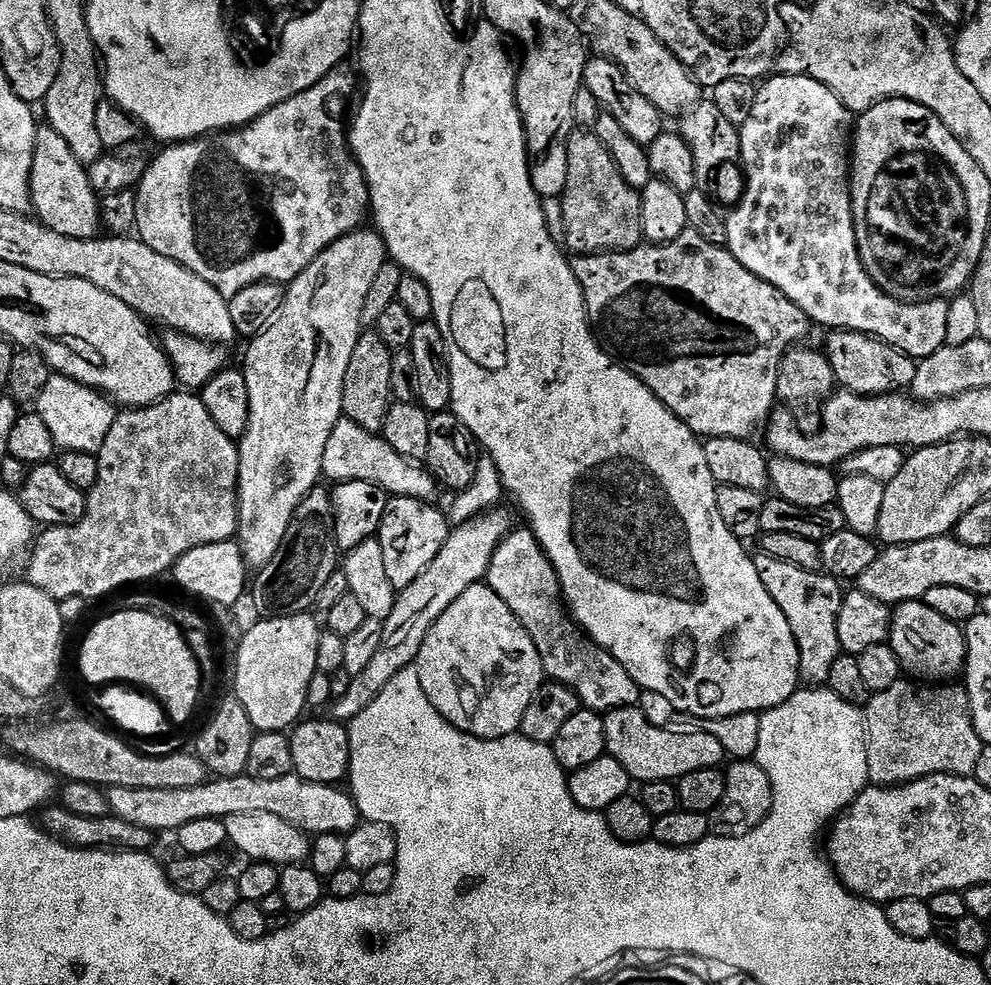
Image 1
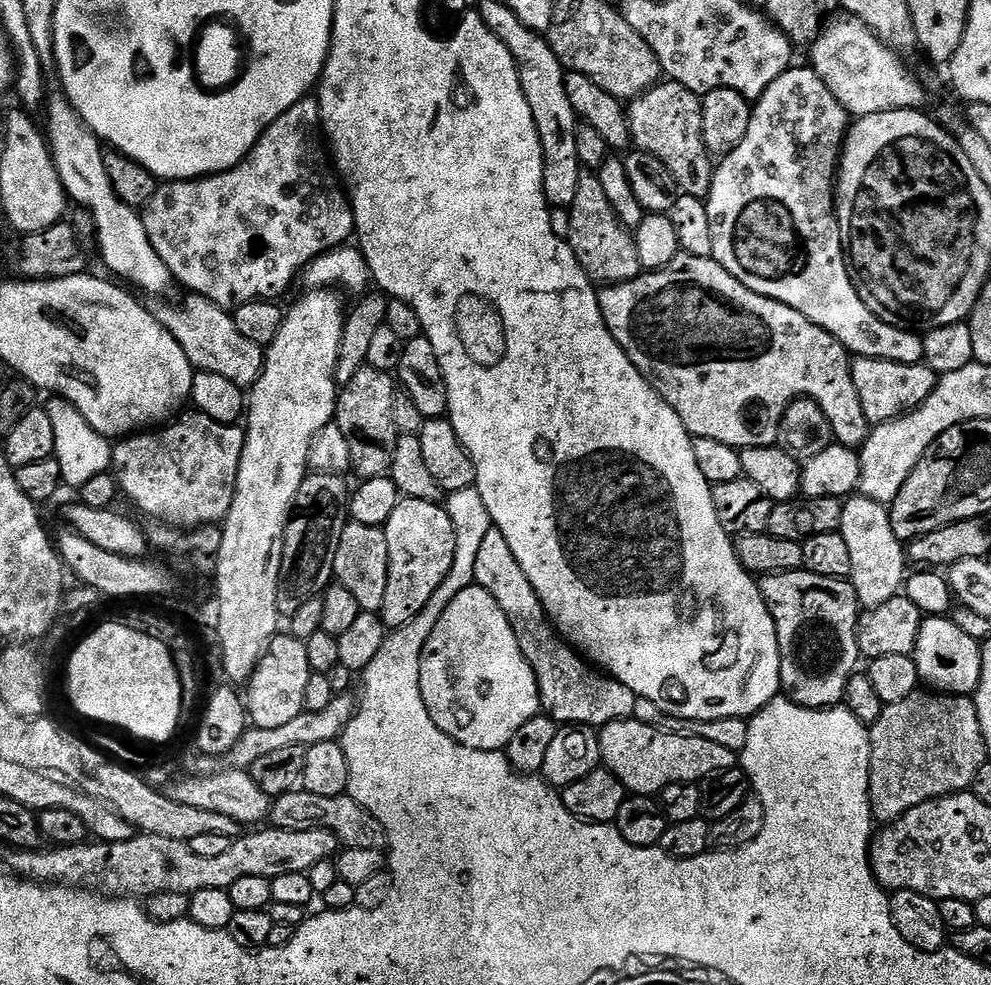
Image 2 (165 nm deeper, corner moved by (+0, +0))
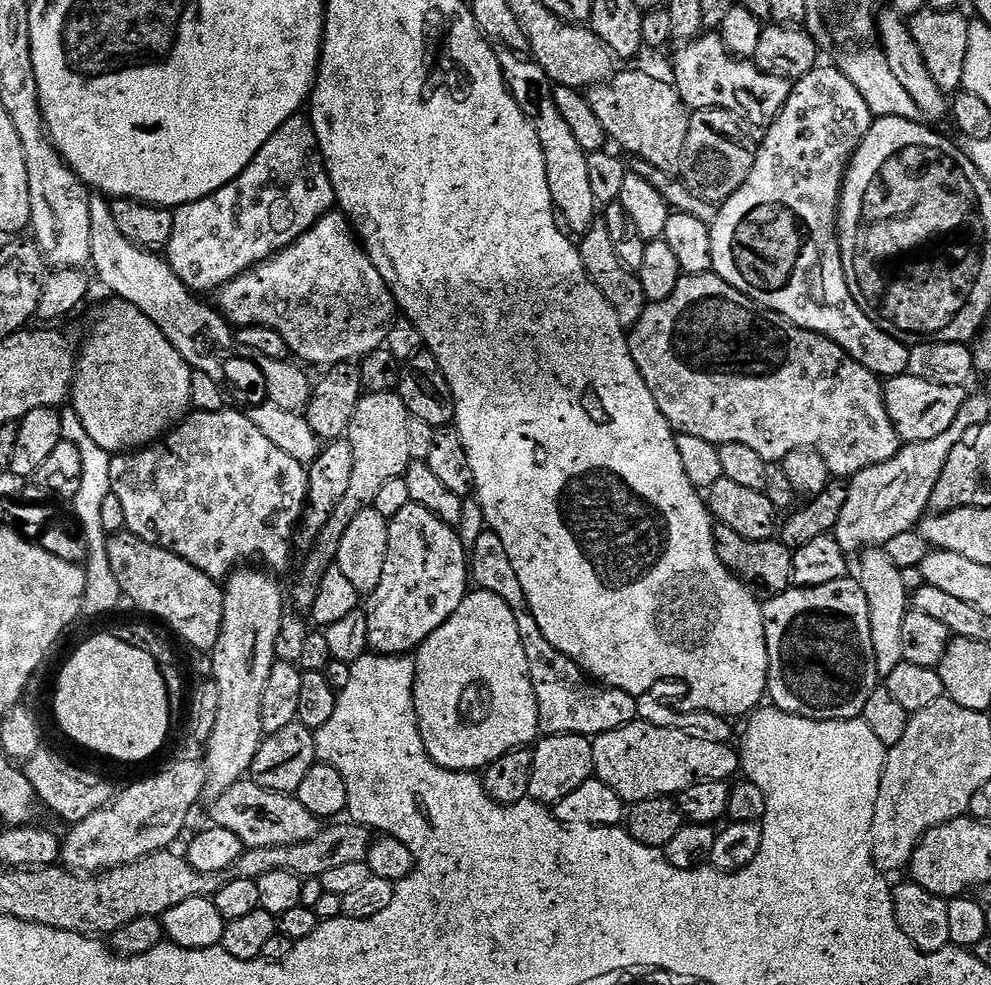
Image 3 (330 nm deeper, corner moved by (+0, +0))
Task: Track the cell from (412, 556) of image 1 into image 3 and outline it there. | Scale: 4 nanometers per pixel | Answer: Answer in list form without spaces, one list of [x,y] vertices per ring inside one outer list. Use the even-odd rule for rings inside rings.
[[[414,503],[408,504],[399,514],[394,514],[392,520],[388,521],[388,564],[382,570],[382,582],[378,582],[378,586],[370,593],[366,600],[368,625],[370,626],[370,634],[368,635],[369,649],[373,653],[382,656],[399,656],[401,654],[415,653],[420,644],[426,642],[426,638],[430,638],[430,634],[434,634],[434,630],[438,630],[438,626],[442,626],[442,622],[446,622],[446,618],[450,618],[450,614],[454,614],[454,610],[458,610],[458,606],[462,606],[462,602],[469,591],[470,556],[464,547],[464,543],[460,541],[459,531],[453,525],[442,522],[442,518],[438,518],[426,506],[418,506]]]

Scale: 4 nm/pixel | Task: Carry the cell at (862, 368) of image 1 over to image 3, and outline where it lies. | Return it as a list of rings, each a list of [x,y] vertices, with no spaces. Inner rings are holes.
[[[907,374],[887,377],[883,386],[886,414],[890,414],[890,422],[894,422],[894,430],[904,444],[930,442],[930,438],[942,434],[970,395],[967,387],[942,386],[938,382],[926,382],[926,378]]]

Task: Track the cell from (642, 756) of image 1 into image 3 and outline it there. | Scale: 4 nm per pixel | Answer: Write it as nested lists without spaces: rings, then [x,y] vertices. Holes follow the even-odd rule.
[[[639,718],[632,724],[595,737],[592,740],[592,749],[596,767],[595,779],[606,782],[606,786],[610,786],[610,790],[617,792],[629,805],[655,796],[675,797],[682,790],[686,790],[686,786],[694,786],[694,782],[731,781],[741,771],[739,751],[731,743],[702,742],[702,738],[690,738],[690,734],[682,734],[682,730],[650,726]]]

